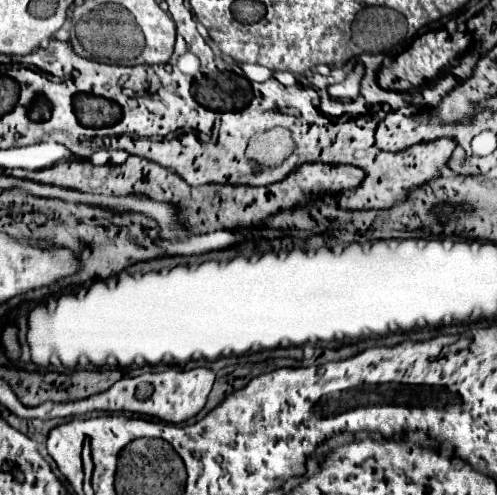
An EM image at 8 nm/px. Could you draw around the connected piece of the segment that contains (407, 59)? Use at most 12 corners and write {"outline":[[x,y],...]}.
{"outline":[[422,34],[378,70],[392,92],[422,88],[462,54],[470,34]]}

